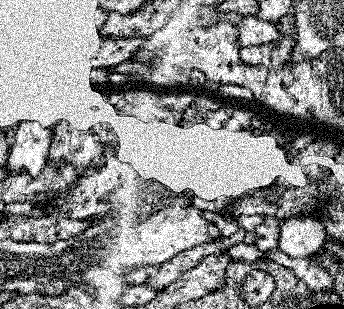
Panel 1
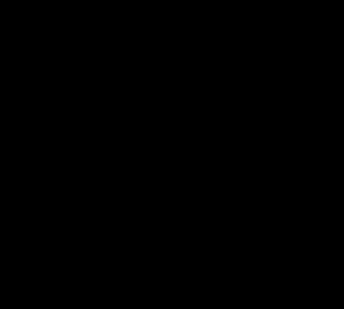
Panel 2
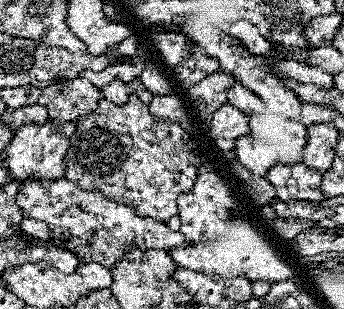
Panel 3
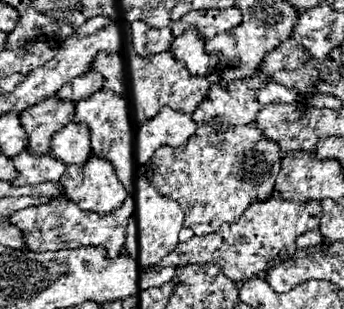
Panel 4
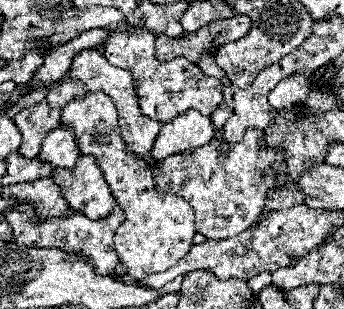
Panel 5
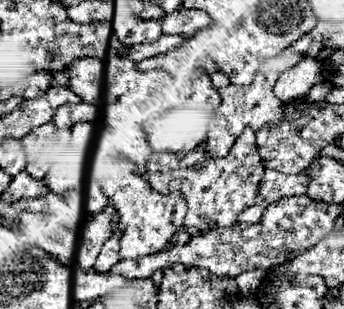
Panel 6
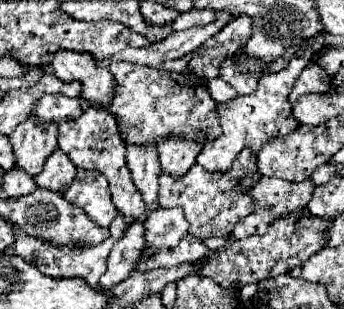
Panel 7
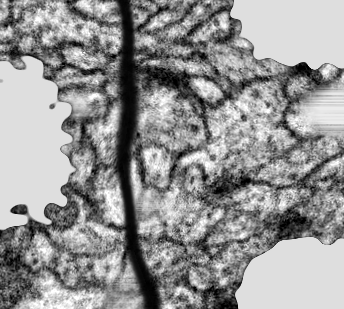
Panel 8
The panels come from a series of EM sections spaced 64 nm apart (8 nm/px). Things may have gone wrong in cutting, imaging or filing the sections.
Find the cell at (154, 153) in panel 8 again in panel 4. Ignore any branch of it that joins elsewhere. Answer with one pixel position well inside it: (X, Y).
(175, 131)

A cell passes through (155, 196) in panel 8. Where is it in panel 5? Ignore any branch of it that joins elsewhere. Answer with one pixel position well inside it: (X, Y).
(226, 193)

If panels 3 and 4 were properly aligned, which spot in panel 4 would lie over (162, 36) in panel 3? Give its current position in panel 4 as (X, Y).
(145, 20)

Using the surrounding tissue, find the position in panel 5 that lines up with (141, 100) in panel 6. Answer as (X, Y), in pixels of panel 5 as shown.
(165, 93)

